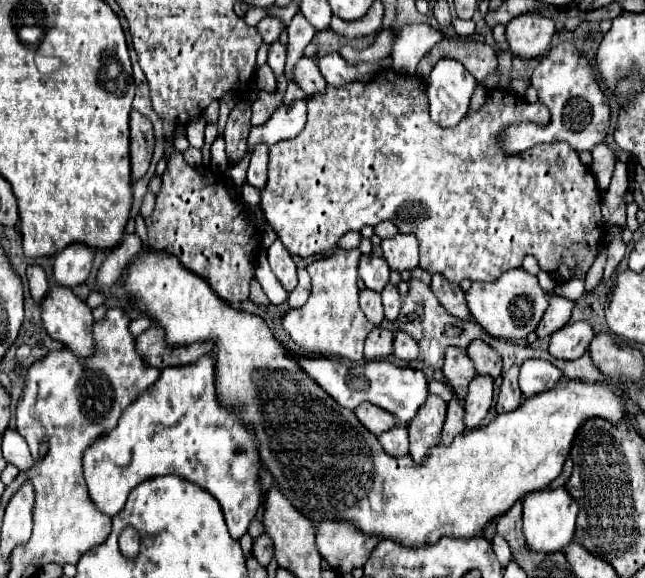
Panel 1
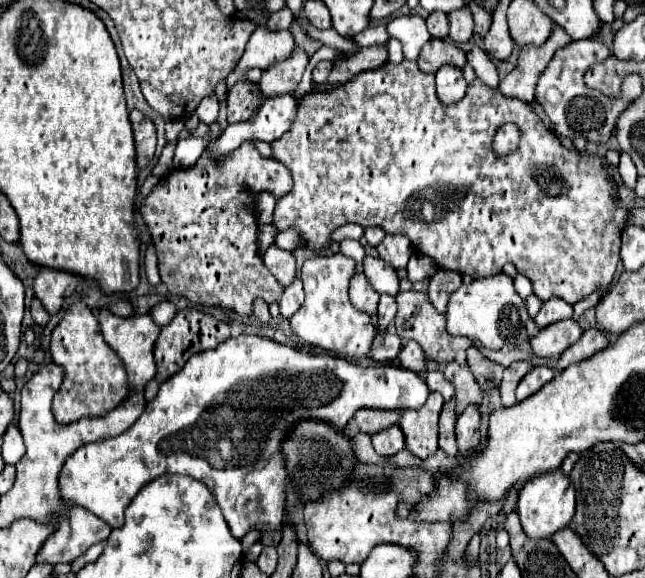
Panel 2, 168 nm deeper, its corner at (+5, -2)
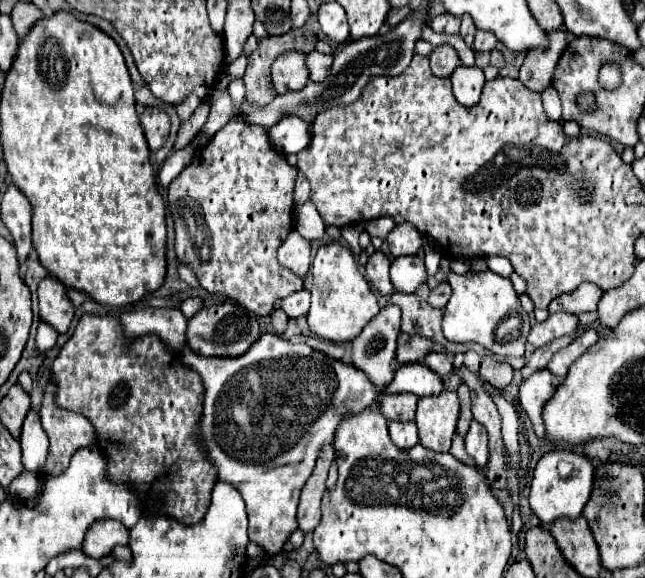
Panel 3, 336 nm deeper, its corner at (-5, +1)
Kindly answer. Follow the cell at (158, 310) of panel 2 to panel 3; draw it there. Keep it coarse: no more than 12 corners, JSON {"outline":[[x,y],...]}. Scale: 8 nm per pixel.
{"outline":[[188,297],[180,311],[190,319],[204,307],[200,297]]}

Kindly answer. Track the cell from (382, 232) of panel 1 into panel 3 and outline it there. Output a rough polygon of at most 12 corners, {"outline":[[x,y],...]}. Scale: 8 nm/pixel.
{"outline":[[380,217],[368,221],[364,231],[370,237],[382,237],[394,229],[394,219]]}

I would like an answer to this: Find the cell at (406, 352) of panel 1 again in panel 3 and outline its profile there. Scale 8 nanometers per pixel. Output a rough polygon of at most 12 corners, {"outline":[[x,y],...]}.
{"outline":[[432,351],[424,363],[440,377],[454,371],[454,355]]}

